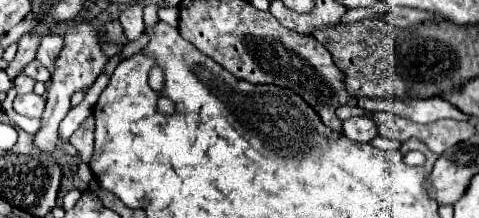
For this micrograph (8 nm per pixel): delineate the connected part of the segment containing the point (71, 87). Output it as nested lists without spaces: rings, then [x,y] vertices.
[[[76,24],[76,26],[68,28],[64,40],[66,40],[66,46],[64,46],[60,58],[56,60],[56,70],[52,74],[52,82],[50,82],[48,92],[46,92],[46,108],[44,108],[42,118],[40,118],[42,126],[40,126],[40,130],[32,138],[32,144],[38,150],[50,152],[50,154],[56,152],[58,124],[64,120],[64,116],[70,110],[70,98],[72,98],[72,94],[76,90],[92,86],[94,80],[98,78],[98,74],[102,74],[102,68],[104,68],[104,64],[108,60],[102,54],[102,50],[100,50],[100,32],[94,30],[90,24]]]

